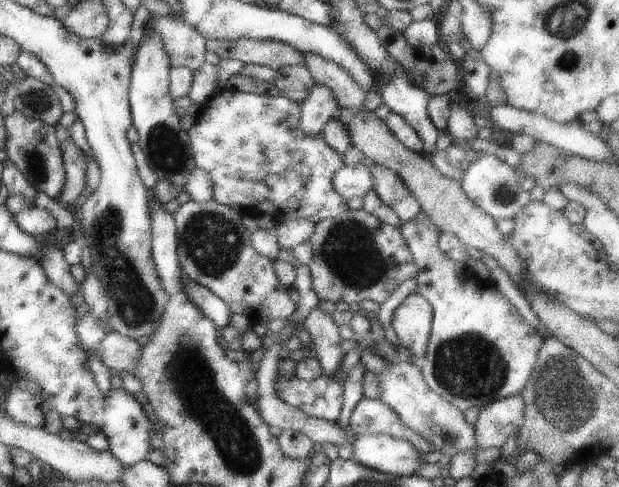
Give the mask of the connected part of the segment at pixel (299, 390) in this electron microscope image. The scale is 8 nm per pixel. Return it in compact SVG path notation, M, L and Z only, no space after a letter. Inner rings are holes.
M322 375L309 381L297 376L280 376L275 391L284 402L300 409L306 416L338 423L344 394L342 383L334 377Z

